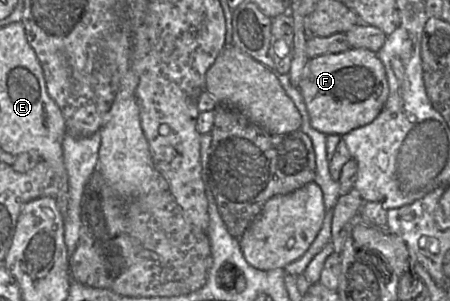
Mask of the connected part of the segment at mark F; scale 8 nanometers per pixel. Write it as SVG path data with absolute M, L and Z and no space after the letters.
M350 48L309 59L301 77L300 91L310 125L325 135L340 135L371 123L382 111L389 95L383 63L368 49Z

